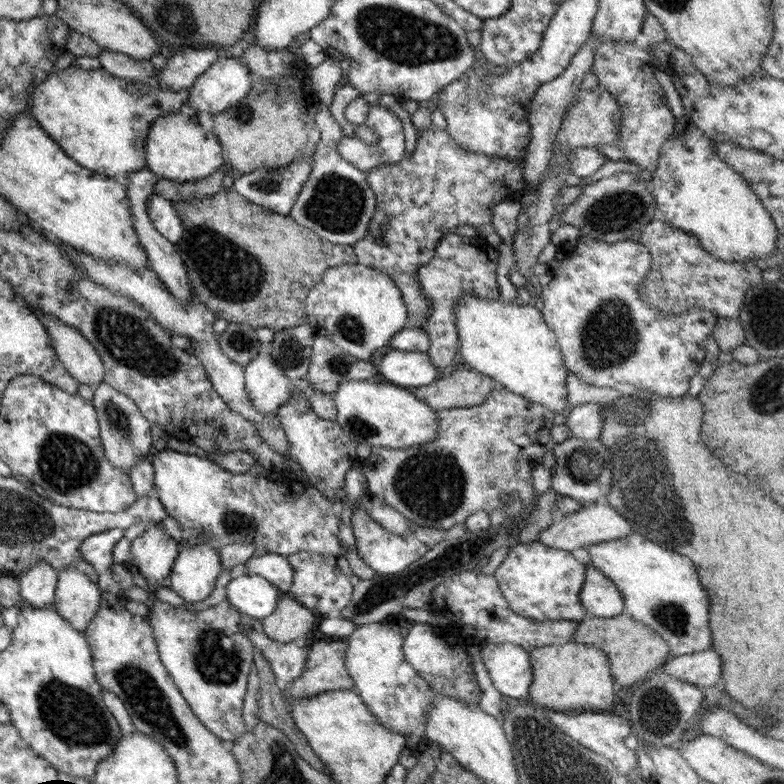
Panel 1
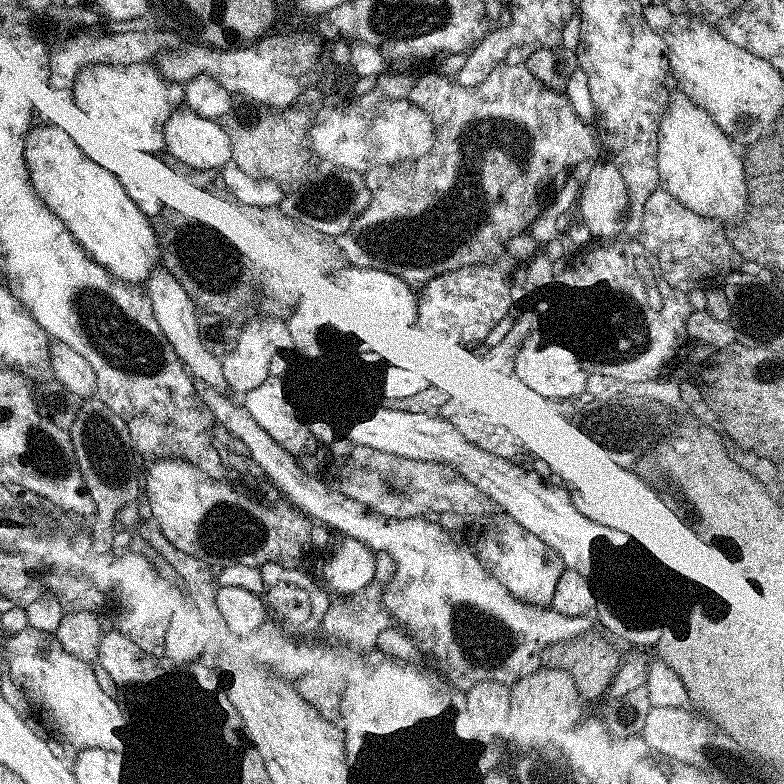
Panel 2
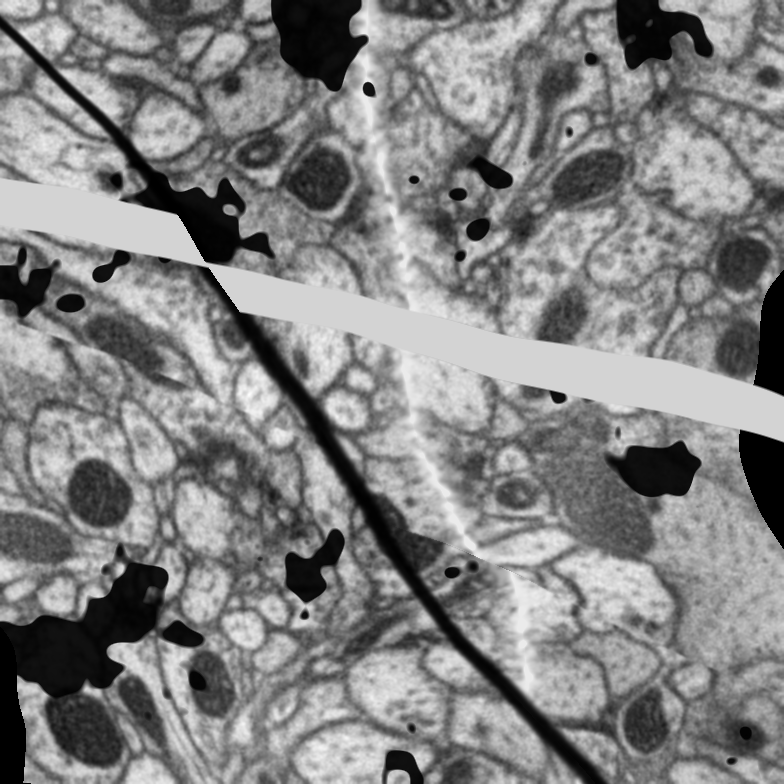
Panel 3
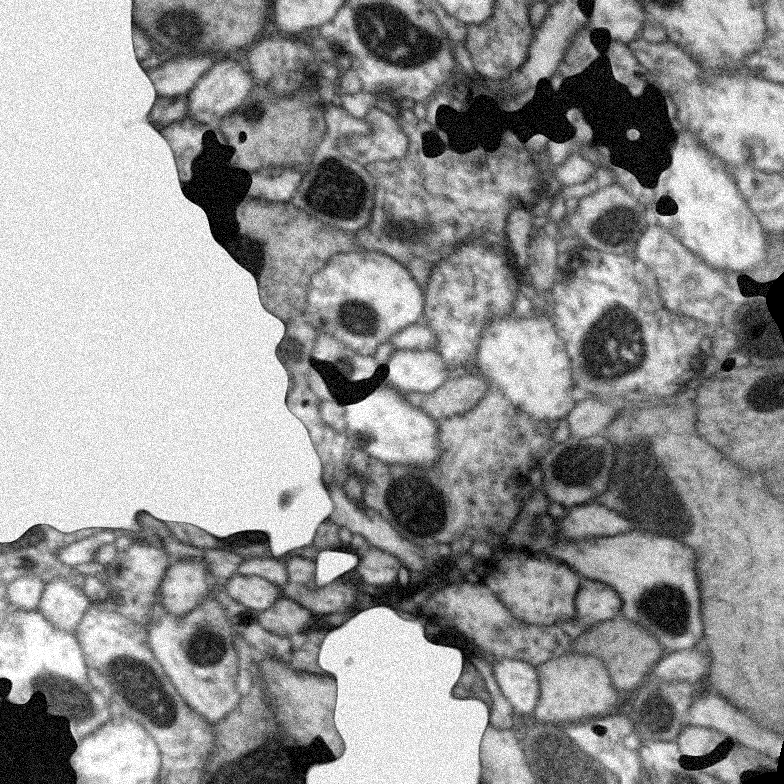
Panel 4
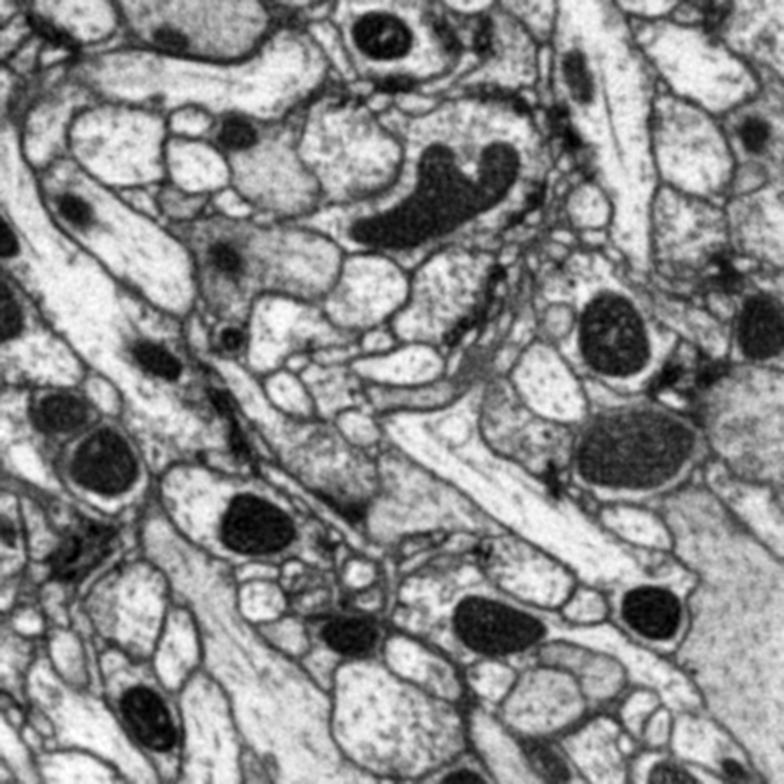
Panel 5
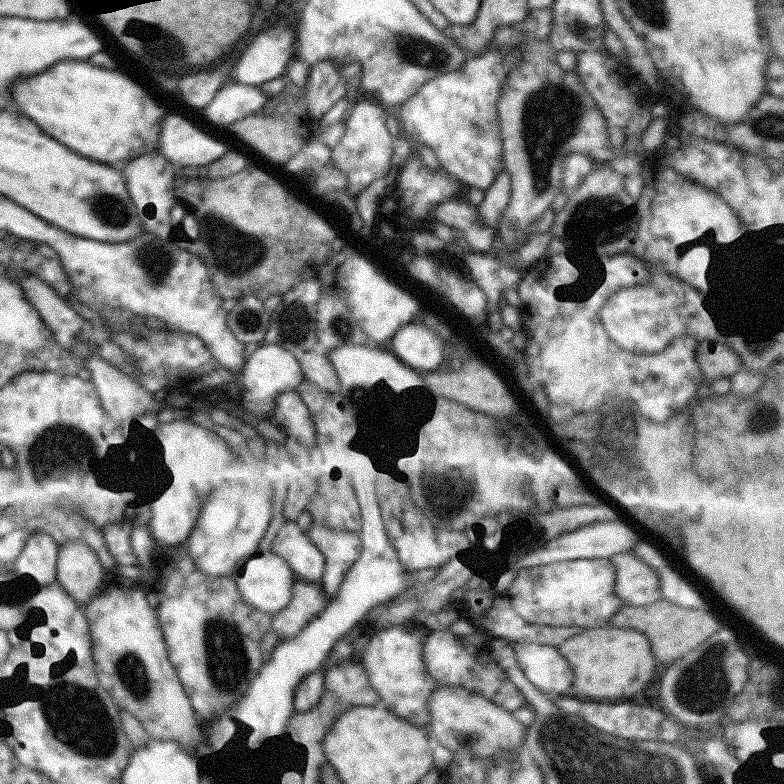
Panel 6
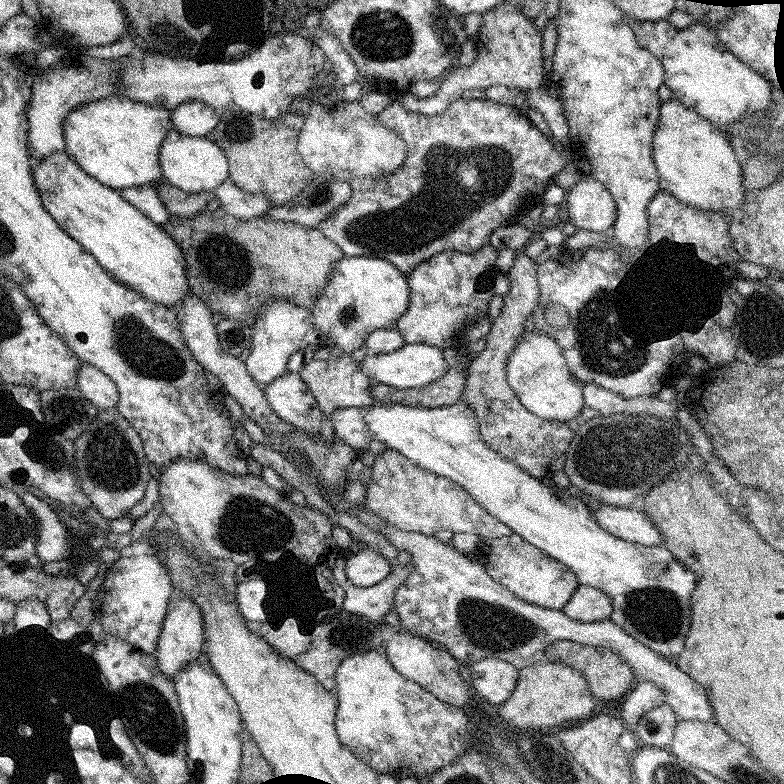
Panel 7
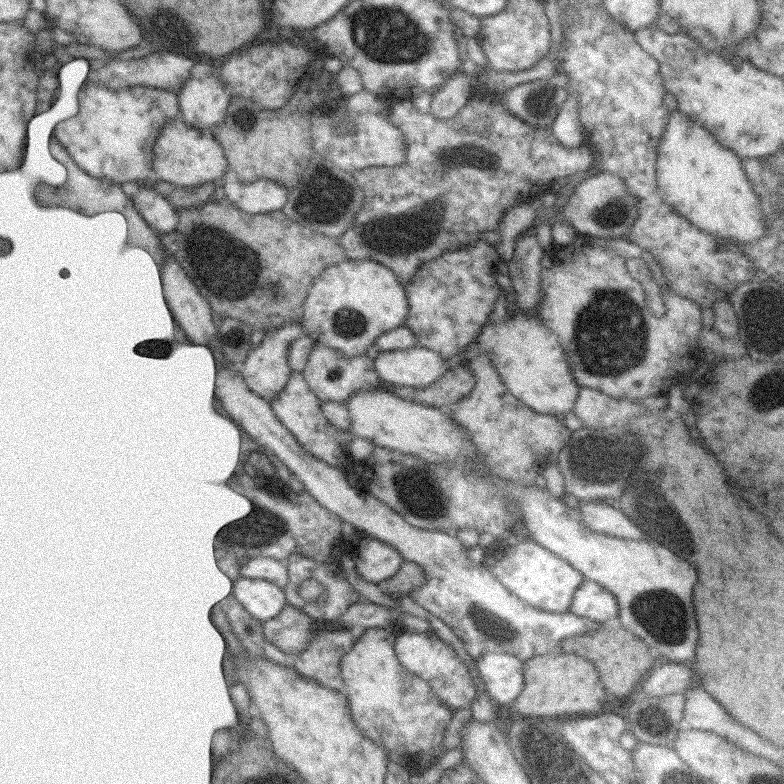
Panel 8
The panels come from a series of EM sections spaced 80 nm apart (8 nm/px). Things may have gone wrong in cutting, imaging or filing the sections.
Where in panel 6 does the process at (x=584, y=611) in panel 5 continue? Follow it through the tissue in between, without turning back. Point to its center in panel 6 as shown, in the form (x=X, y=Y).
(x=637, y=584)

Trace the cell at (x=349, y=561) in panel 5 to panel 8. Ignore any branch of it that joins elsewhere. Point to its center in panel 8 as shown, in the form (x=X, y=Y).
(x=377, y=562)

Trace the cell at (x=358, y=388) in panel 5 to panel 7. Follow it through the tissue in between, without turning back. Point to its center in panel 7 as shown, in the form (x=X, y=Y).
(x=340, y=383)

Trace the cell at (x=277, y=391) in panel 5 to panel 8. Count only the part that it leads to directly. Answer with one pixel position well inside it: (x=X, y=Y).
(x=300, y=409)

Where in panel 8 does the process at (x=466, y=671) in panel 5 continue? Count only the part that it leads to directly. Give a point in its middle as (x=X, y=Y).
(x=502, y=674)

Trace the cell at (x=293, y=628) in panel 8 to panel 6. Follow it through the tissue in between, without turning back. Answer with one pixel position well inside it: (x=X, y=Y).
(x=305, y=602)

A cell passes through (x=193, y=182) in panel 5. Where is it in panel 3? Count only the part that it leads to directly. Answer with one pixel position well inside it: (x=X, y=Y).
(x=162, y=131)

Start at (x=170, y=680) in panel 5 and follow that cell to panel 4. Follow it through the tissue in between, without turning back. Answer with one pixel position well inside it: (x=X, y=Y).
(x=184, y=588)

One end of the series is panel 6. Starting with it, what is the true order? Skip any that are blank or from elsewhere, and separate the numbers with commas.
6, 3, 1, 4, 8, 2, 7, 5

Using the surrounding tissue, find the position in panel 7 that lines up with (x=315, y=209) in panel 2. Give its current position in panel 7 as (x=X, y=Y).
(x=311, y=208)

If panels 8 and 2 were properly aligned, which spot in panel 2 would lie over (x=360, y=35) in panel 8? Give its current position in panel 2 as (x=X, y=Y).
(x=382, y=17)

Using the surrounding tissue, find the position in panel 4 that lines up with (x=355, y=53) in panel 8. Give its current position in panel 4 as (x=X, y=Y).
(x=357, y=50)

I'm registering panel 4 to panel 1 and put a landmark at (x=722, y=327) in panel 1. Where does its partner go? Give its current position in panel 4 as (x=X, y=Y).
(x=719, y=340)

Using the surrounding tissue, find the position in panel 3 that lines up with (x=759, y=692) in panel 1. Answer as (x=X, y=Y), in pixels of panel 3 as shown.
(x=739, y=709)

